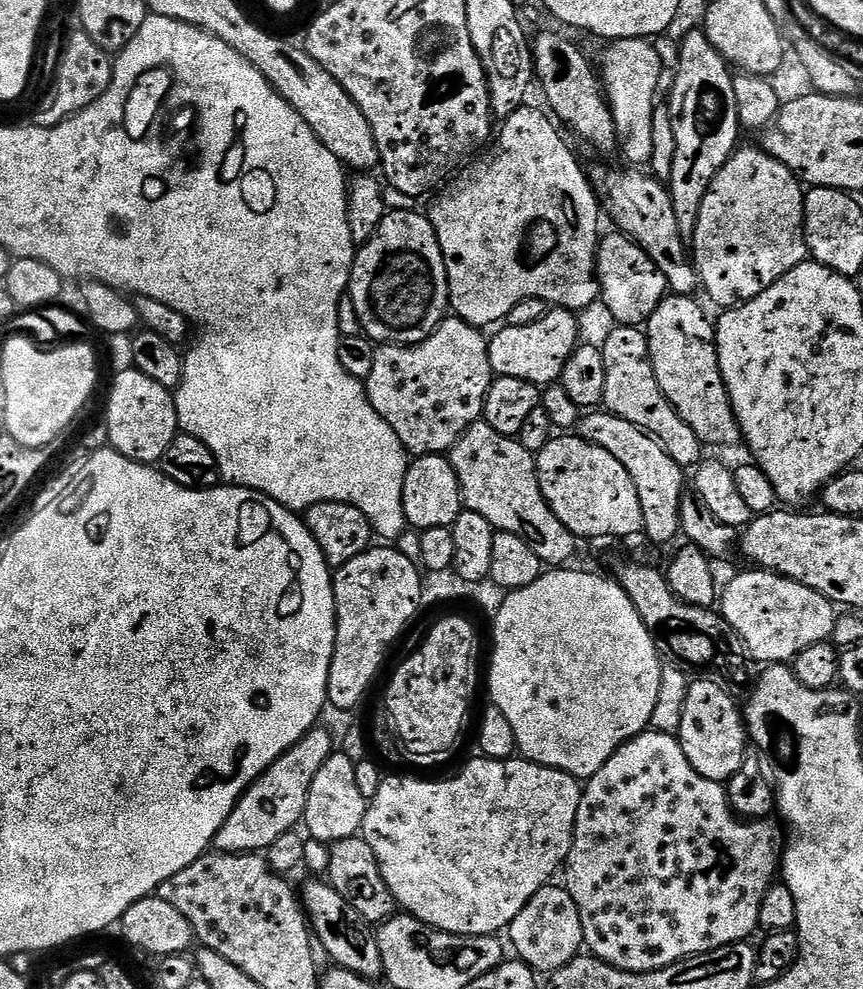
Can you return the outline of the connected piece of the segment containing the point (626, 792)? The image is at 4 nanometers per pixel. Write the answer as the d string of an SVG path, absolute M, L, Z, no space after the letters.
M645 730L625 742L617 752L598 770L588 777L578 806L578 818L570 854L562 869L562 886L574 898L578 906L578 918L582 918L584 948L597 960L606 962L618 970L627 972L653 972L662 970L687 956L706 954L727 944L738 944L749 939L748 935L758 928L758 910L766 890L777 879L782 855L781 841L776 841L776 828L767 819L746 820L736 815L728 805L728 793L719 780L702 778L686 758L679 739L673 734Z

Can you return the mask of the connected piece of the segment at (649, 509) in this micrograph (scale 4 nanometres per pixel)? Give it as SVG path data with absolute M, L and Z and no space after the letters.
M592 410L581 415L578 434L583 440L602 446L602 450L614 454L614 458L618 458L618 462L626 466L626 474L630 474L634 482L642 508L643 535L649 536L656 544L668 544L675 536L677 538L680 532L680 498L686 492L685 469L681 468L678 462L674 462L670 454L666 454L666 450L657 440L653 440L638 426L613 416L607 410Z

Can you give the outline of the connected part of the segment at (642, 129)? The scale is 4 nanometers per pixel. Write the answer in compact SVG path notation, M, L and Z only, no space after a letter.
M651 39L618 40L604 56L602 68L602 91L612 110L616 123L616 135L619 147L624 148L624 156L629 165L647 165L653 149L651 120L658 103L656 91L660 88L660 56Z

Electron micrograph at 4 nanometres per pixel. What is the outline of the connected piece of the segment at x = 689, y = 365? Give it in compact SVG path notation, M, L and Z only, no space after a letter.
M665 295L664 301L656 307L654 314L650 314L646 325L648 337L648 353L650 362L654 366L654 378L658 378L658 386L662 394L674 406L674 410L694 430L697 441L704 444L740 444L742 437L740 427L734 418L732 403L728 401L728 391L720 373L718 350L716 349L716 329L713 321L708 321L702 305L691 295Z

